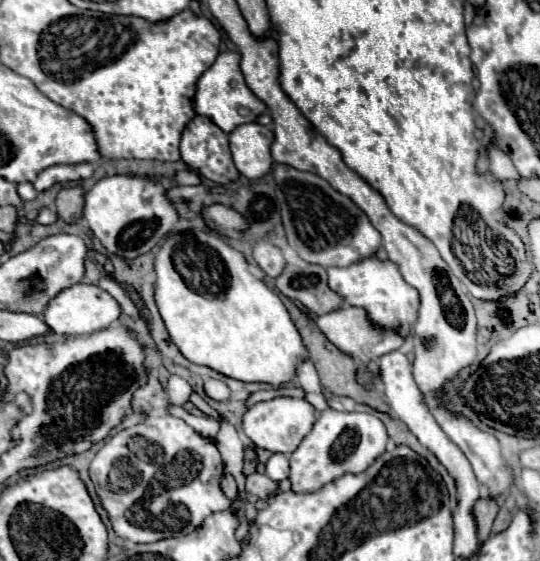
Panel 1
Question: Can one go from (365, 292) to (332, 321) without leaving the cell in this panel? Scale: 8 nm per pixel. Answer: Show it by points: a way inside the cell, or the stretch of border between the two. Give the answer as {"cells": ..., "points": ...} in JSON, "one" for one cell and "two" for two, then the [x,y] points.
{"cells":"two","points":[[344,305],[362,308],[362,311],[366,312],[369,322],[375,328],[380,328],[382,331],[393,331],[406,341]]}

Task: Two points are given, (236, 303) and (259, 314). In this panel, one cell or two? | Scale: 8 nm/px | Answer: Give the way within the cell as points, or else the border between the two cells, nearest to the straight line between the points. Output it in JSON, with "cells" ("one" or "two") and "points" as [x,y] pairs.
{"cells":"one","points":[[249,310]]}

